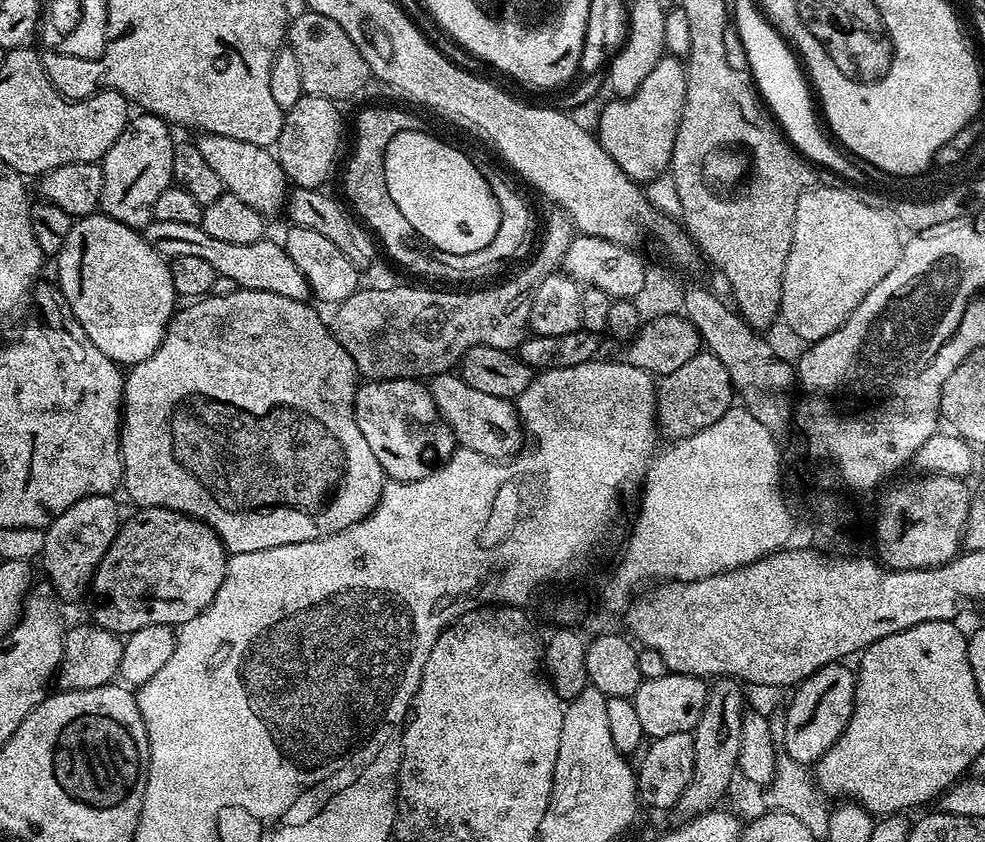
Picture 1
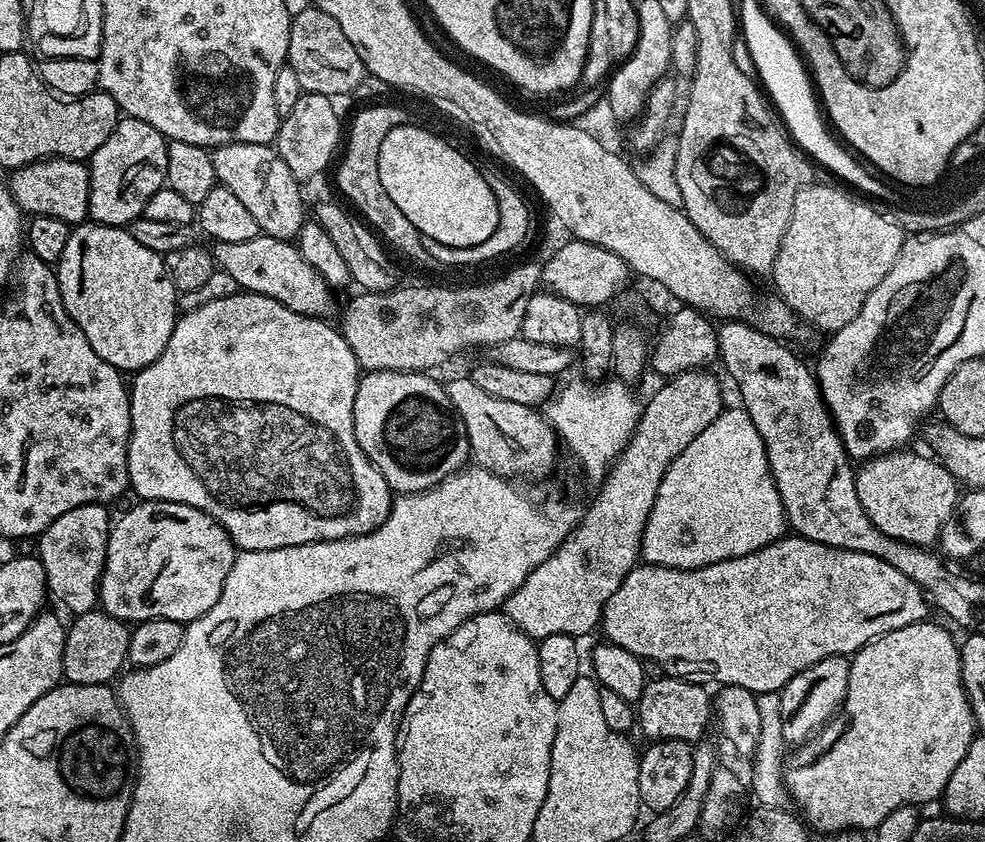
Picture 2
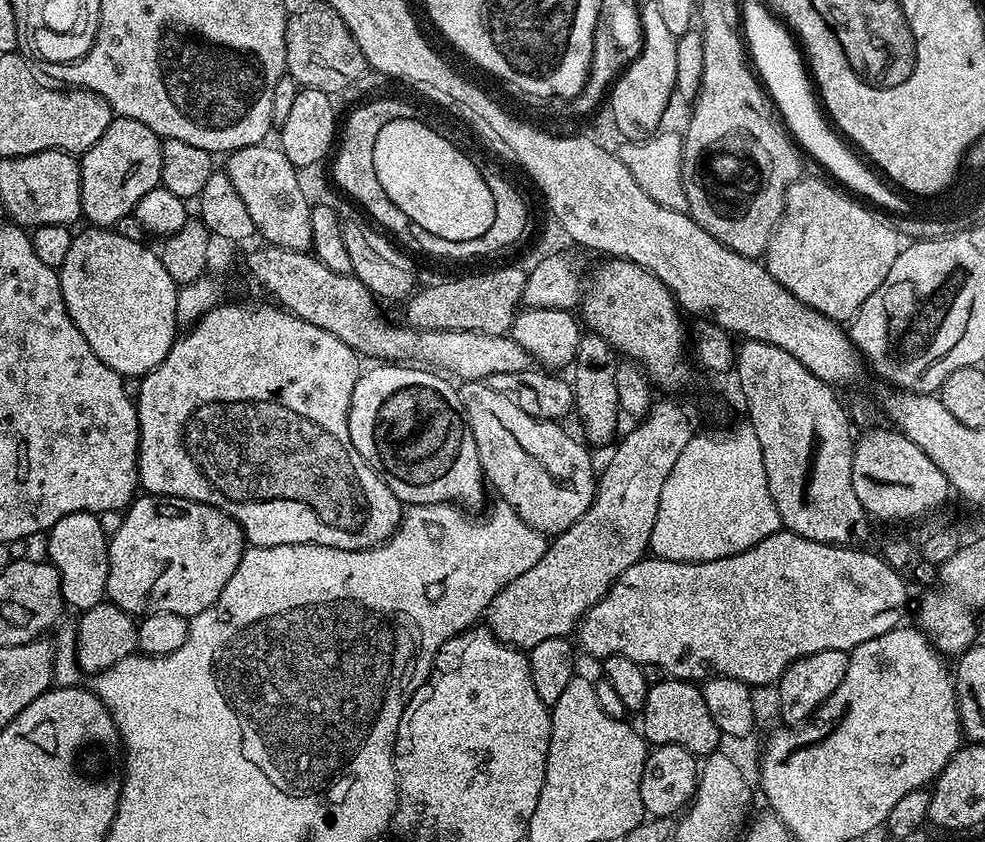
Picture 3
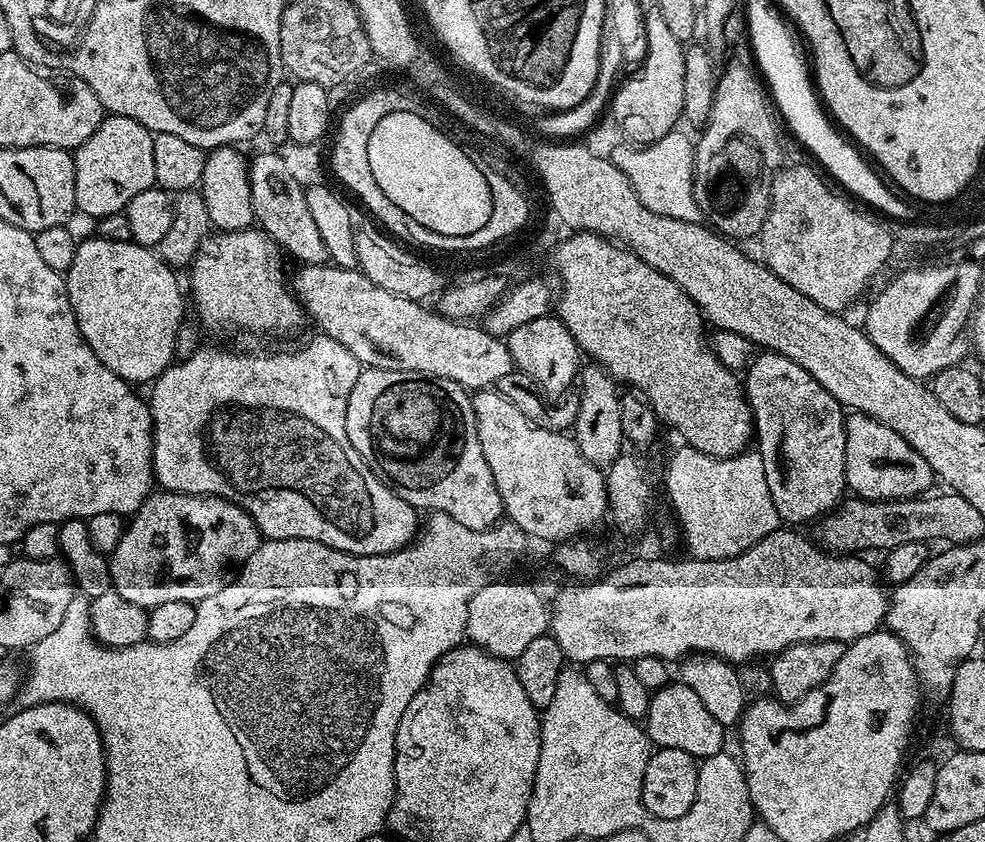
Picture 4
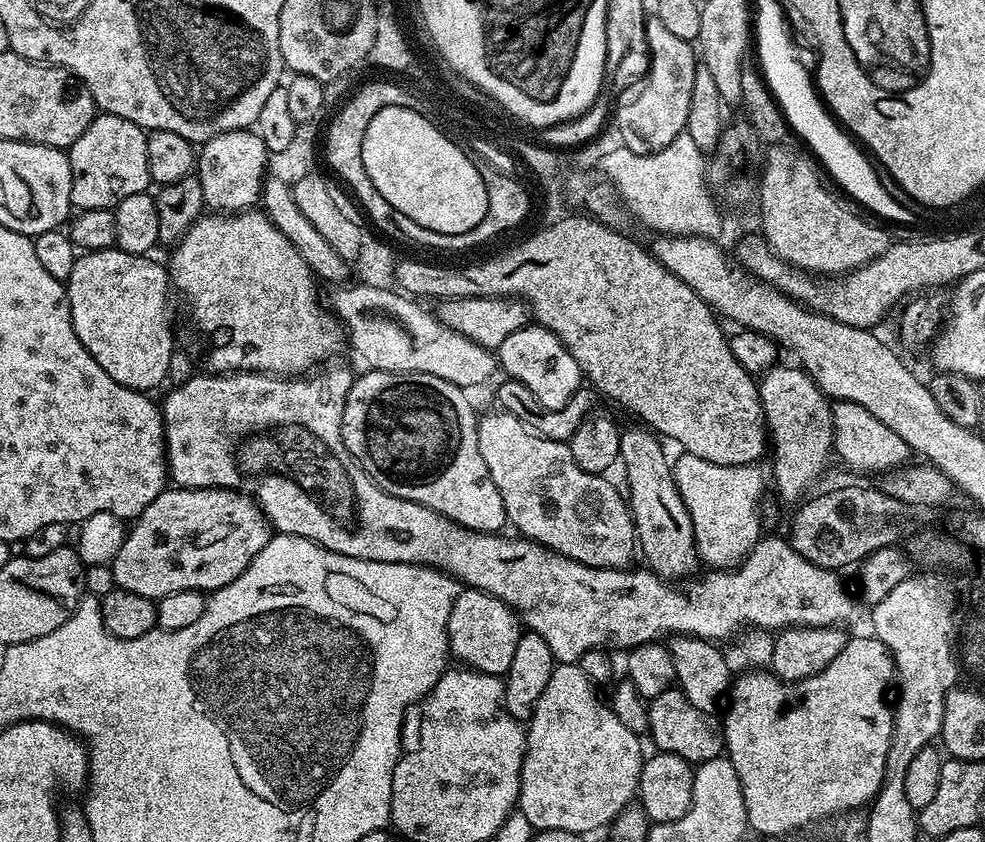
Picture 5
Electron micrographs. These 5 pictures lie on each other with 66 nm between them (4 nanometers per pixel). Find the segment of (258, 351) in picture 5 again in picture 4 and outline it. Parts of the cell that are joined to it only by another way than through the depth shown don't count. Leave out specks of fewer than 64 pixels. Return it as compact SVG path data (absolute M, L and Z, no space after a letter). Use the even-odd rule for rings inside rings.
M256 226L209 235L187 273L192 287L190 300L196 303L203 331L216 336L223 332L288 336L306 324L306 313L290 287L286 272L284 276L283 259L282 249Z

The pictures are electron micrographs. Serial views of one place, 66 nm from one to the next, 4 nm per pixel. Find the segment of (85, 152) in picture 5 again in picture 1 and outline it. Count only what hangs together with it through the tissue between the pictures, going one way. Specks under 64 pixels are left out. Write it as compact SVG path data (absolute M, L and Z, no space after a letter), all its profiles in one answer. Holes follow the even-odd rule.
M151 114L136 115L129 119L122 134L118 134L118 142L114 142L99 161L102 170L99 211L126 226L142 230L153 220L154 202L158 202L162 190L173 187L176 144L168 121Z

